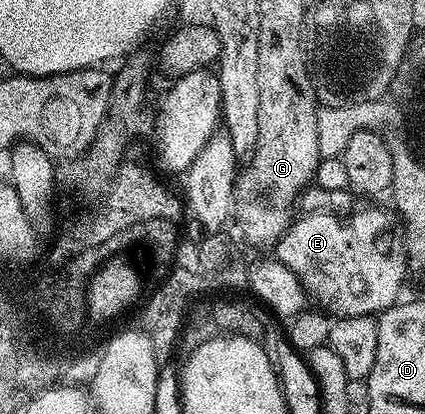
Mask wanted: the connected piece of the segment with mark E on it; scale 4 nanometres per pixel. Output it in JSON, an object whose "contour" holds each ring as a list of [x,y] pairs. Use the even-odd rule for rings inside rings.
{"contour":[[[362,210],[344,219],[304,213],[296,217],[281,239],[282,262],[329,305],[351,306],[346,308],[346,316],[361,316],[366,302],[394,303],[400,297],[403,274],[408,273],[403,239],[390,216],[383,210]],[[347,265],[351,270],[343,270]]]}

